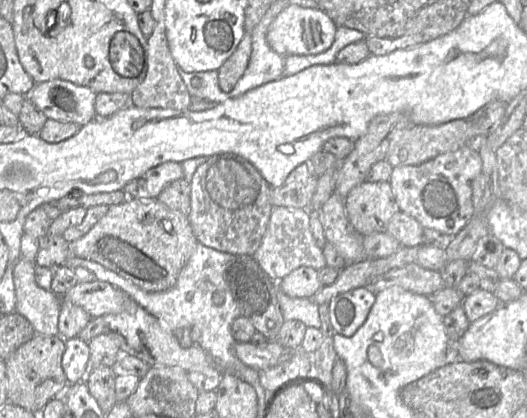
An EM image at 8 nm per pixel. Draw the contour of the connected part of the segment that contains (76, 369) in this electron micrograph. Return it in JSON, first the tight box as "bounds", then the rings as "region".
{"bounds":[62,337,89,384],"region":[[[79,337],[66,340],[66,348],[62,356],[62,368],[68,384],[84,381],[89,370],[89,342]]]}

